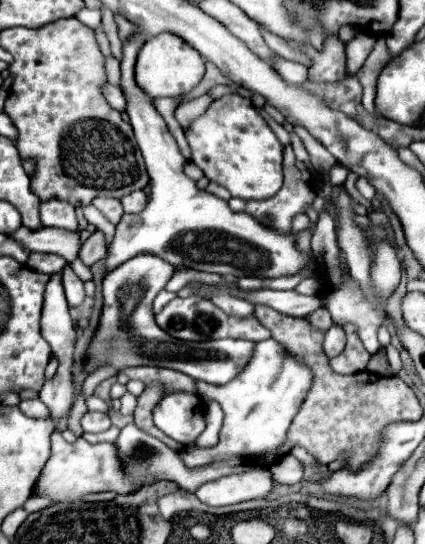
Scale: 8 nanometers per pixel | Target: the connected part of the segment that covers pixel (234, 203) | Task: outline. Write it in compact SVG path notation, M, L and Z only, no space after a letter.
M288 144L288 146L284 146L284 186L282 186L282 190L276 196L272 196L268 200L262 200L262 202L258 202L258 200L232 198L228 204L230 204L230 208L234 212L248 212L250 216L256 216L256 220L260 220L260 224L264 224L266 228L276 228L278 232L292 234L292 220L294 220L294 216L304 214L306 208L314 202L314 198L316 198L316 192L314 192L314 188L310 184L308 186L304 184L302 174L300 174L300 170L296 166L294 150Z

